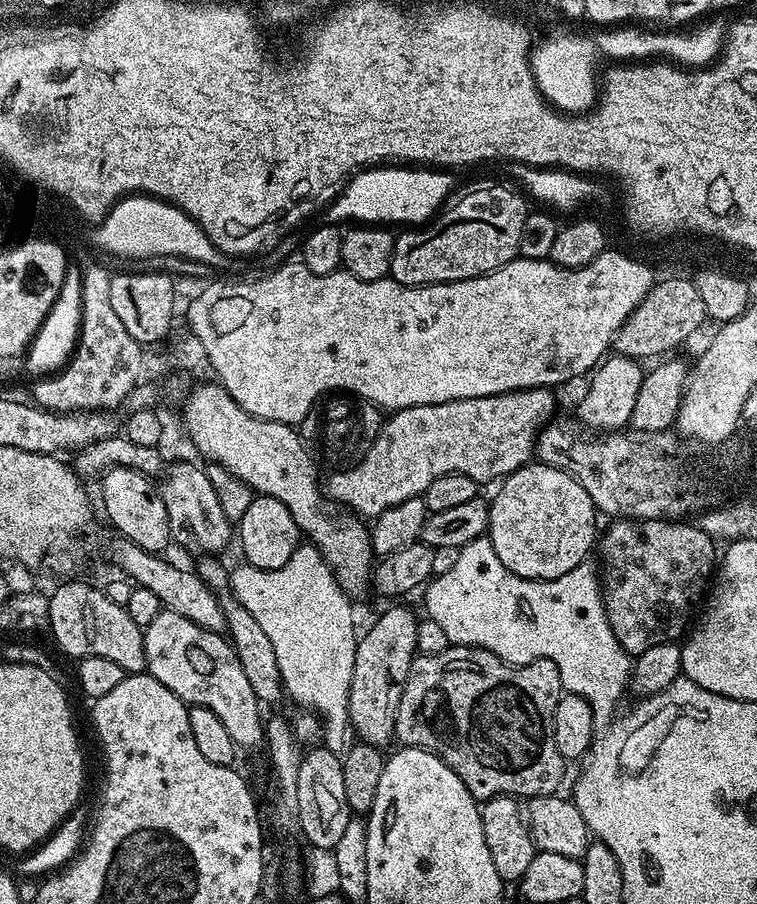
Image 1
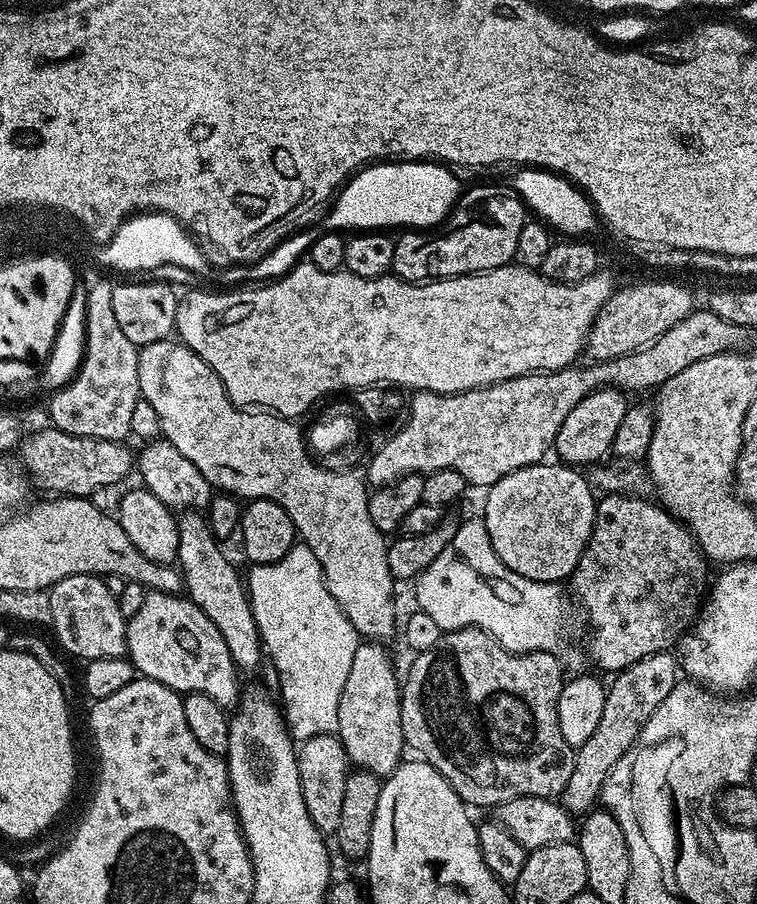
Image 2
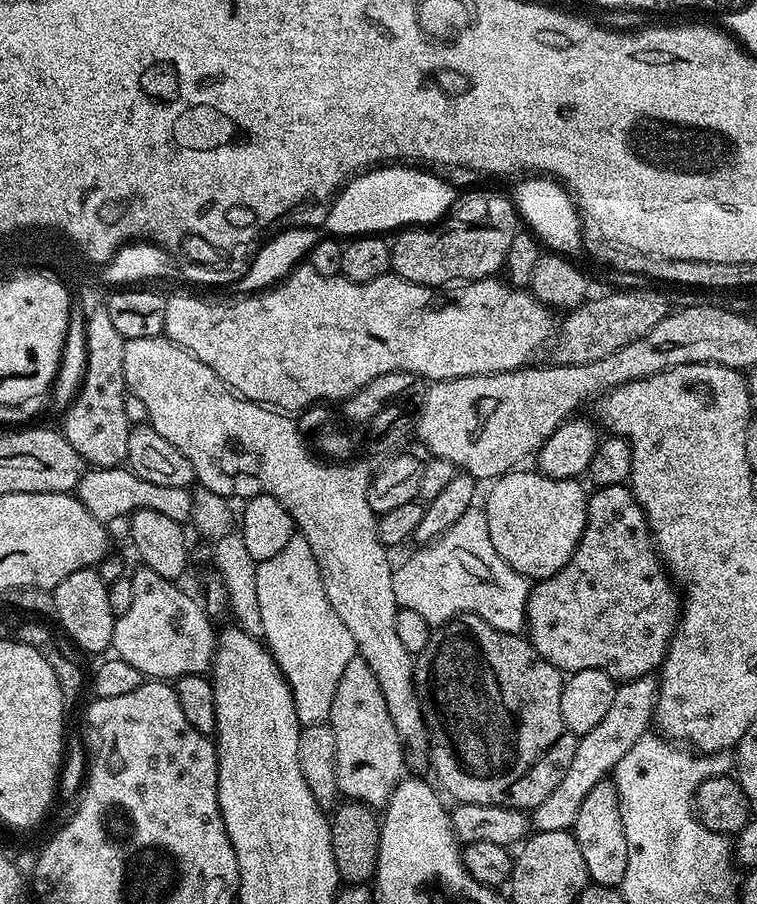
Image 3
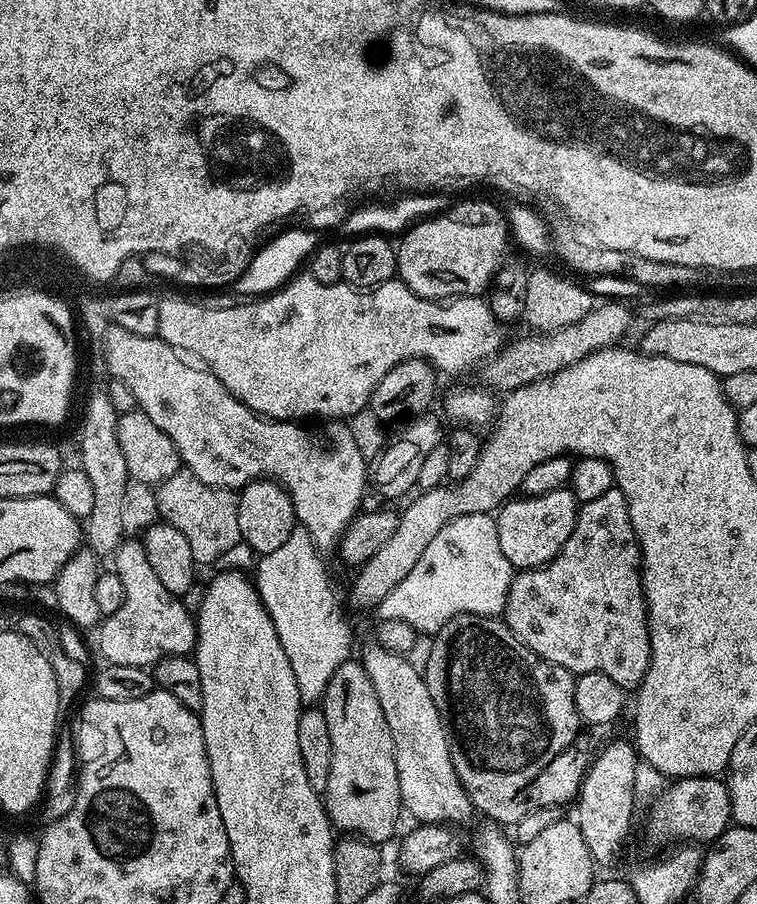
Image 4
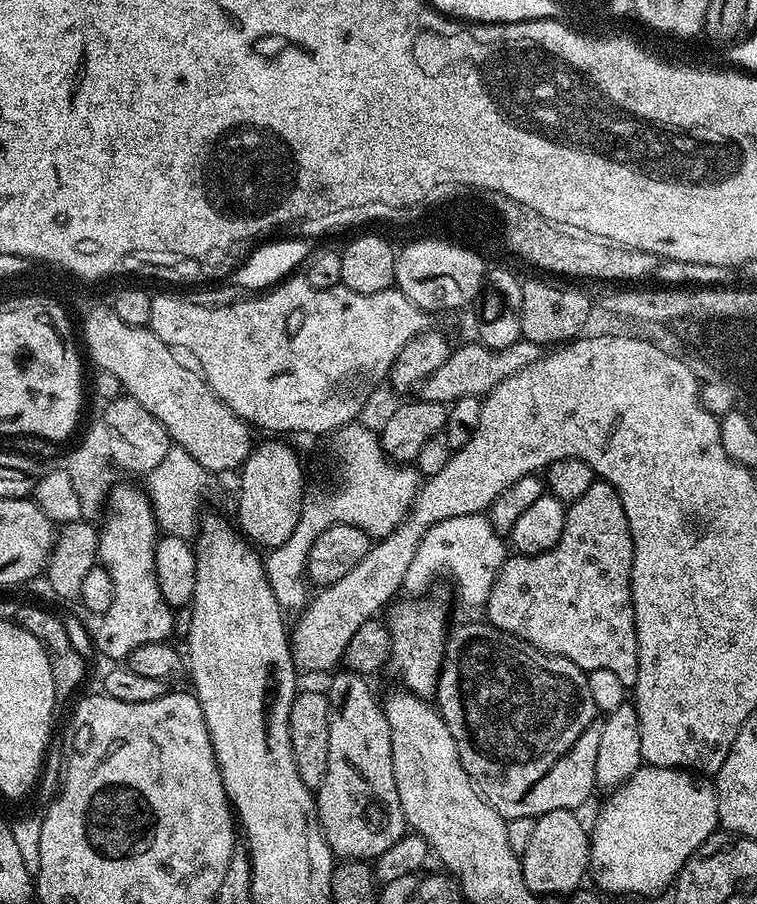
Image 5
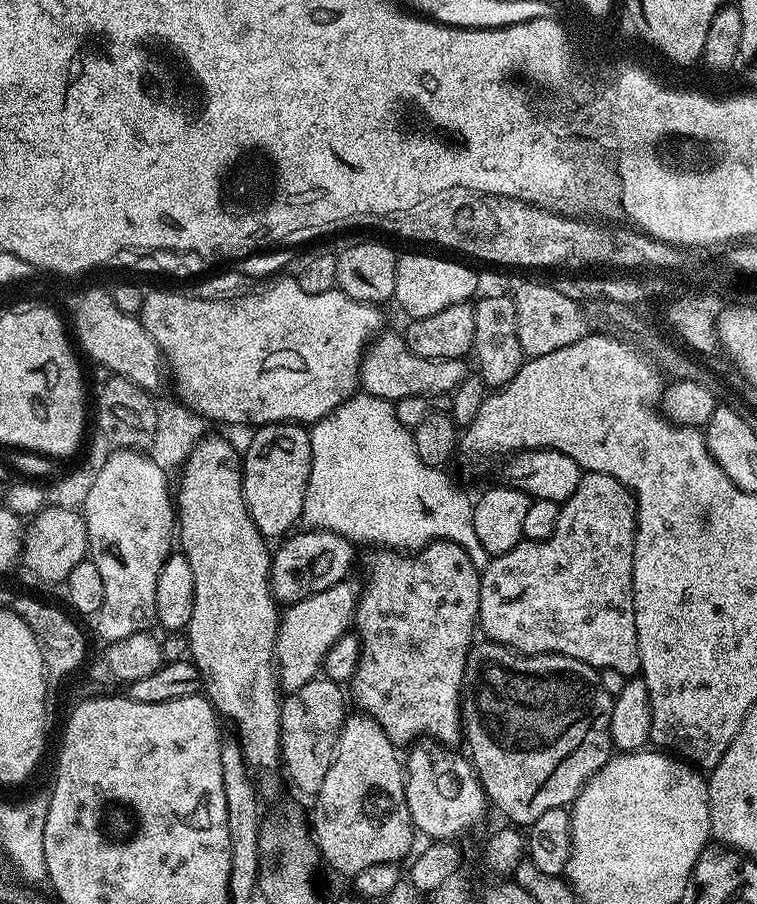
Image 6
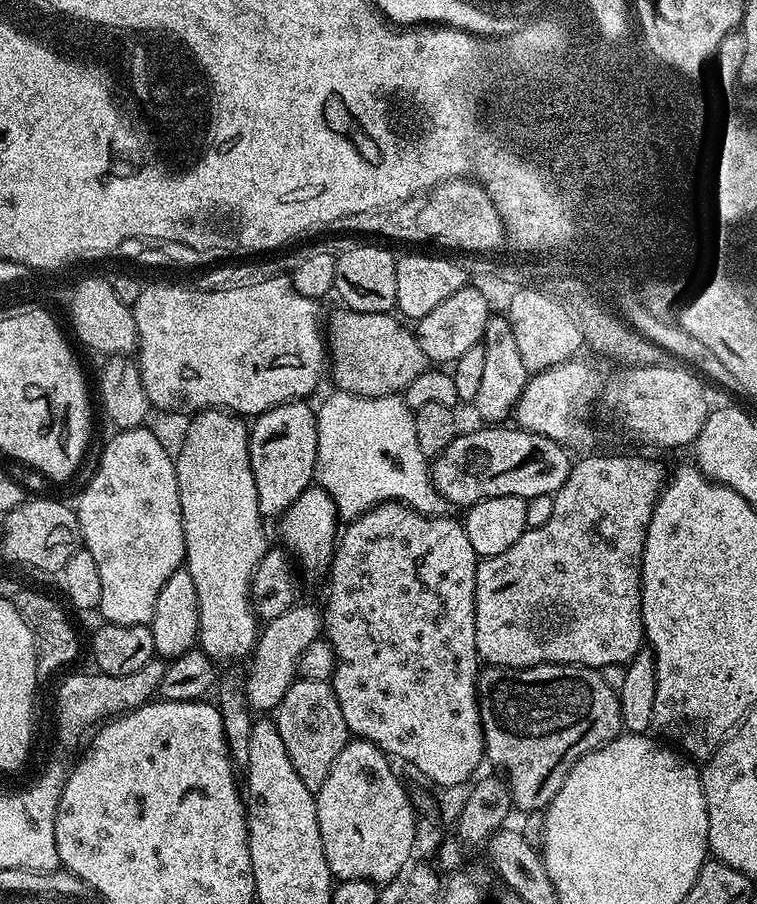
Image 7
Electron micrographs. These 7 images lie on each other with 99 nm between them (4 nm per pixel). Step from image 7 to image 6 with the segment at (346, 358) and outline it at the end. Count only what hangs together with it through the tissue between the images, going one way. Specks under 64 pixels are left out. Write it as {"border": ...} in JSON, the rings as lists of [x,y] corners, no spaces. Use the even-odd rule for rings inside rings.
{"border":[[[388,330],[377,336],[369,344],[367,352],[364,353],[364,361],[360,363],[360,388],[369,396],[377,396],[383,400],[391,400],[393,402],[402,398],[410,398],[411,396],[439,398],[439,396],[445,395],[444,397],[447,397],[455,392],[457,386],[470,375],[469,365],[467,368],[464,363],[463,359],[442,358],[441,360],[431,360],[430,358],[422,358],[408,349],[403,335],[396,333],[395,336],[391,330]]]}

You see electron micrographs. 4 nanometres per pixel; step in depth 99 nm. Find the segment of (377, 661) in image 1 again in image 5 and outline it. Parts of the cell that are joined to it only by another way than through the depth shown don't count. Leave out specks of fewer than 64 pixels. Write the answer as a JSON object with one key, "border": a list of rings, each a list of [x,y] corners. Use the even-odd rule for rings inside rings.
{"border":[[[340,670],[332,678],[332,685],[326,688],[330,709],[330,762],[326,766],[326,778],[322,778],[322,786],[315,793],[316,813],[333,857],[372,862],[386,854],[386,850],[406,834],[402,802],[398,802],[398,786],[394,782],[390,726],[386,722],[383,703],[379,699],[376,701],[371,686],[361,673]]]}

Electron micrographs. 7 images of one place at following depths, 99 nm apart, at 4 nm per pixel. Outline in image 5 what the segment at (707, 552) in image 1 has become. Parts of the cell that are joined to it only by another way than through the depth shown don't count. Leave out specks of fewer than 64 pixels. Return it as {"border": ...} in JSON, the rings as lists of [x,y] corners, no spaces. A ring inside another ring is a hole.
{"border":[[[597,478],[582,498],[567,505],[562,538],[558,538],[550,550],[537,556],[512,554],[505,559],[488,595],[487,623],[534,645],[541,652],[565,656],[587,673],[611,670],[625,686],[635,685],[638,678],[638,638],[632,605],[633,558],[632,535],[622,498],[618,498],[614,486]]]}

